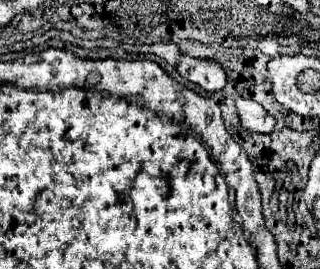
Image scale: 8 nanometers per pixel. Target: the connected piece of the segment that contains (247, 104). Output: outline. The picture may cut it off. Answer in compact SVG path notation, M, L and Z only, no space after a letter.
M239 98L237 100L237 114L241 118L241 124L249 132L259 132L259 134L271 134L275 126L275 118L255 100L249 98Z

